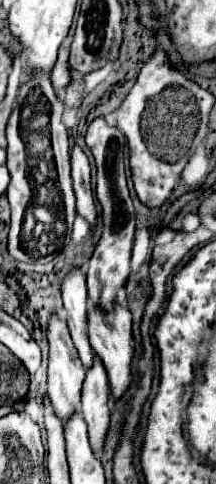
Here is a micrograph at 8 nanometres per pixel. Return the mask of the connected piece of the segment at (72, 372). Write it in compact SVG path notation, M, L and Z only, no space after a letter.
M52 315L50 325L48 325L48 343L50 343L50 363L48 363L48 397L54 407L56 417L66 423L74 413L80 409L80 399L82 399L82 381L86 377L86 369L82 367L78 359L78 351L72 345L66 321L58 319Z

